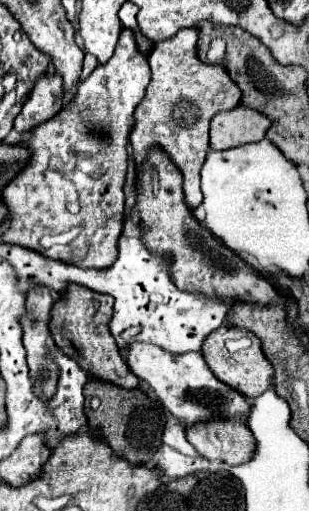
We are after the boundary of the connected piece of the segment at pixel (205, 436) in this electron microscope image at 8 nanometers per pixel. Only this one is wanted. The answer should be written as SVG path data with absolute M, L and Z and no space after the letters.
M239 417L199 421L187 427L185 431L187 431L187 441L203 457L225 461L231 465L247 461L255 445L251 431Z

